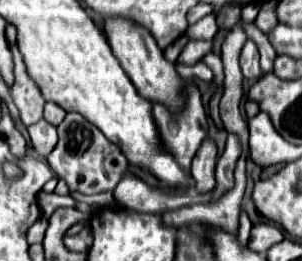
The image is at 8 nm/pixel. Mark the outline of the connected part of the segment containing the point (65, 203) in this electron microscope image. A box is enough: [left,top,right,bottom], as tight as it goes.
[38,191,74,219]

